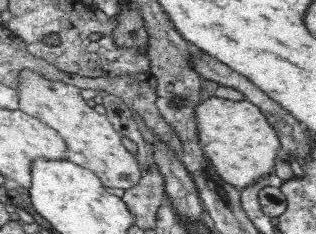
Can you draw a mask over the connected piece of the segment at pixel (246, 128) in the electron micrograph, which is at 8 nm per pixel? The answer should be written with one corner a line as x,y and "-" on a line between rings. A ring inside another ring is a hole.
204,94
194,108
194,114
201,153
225,183
241,190
256,179
267,176
265,174
273,173
274,159
282,155
282,146
257,105
247,100
234,101

